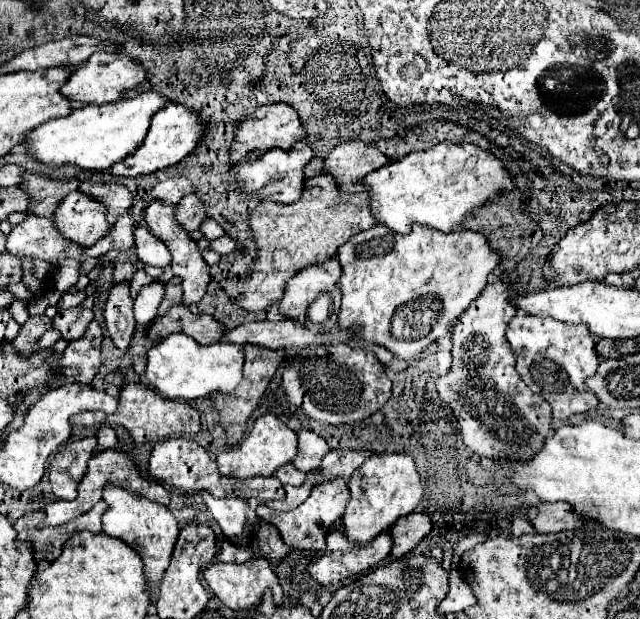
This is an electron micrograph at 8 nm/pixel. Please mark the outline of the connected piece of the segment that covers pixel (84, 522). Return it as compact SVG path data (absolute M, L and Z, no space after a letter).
M101 500L95 508L91 508L87 514L79 516L73 526L75 526L75 532L81 532L81 530L89 530L89 532L95 532L99 534L101 532L101 514L107 510L107 502Z

